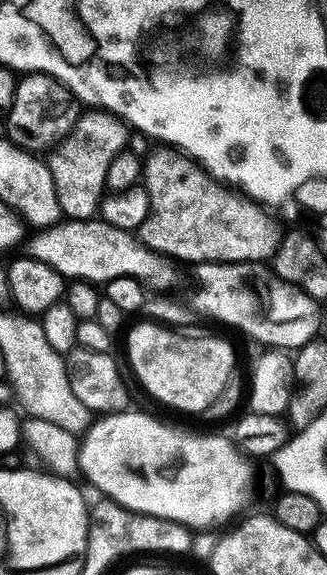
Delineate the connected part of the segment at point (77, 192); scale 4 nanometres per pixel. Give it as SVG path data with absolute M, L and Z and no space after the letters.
M88 108L81 113L80 119L74 124L74 128L70 128L69 132L60 142L57 142L55 146L51 147L47 151L46 161L50 172L54 176L54 192L58 192L58 204L60 205L60 213L65 219L69 218L94 218L97 217L100 209L100 200L106 193L106 171L110 169L110 164L114 161L114 156L118 156L128 145L128 136L130 133L130 127L127 122L124 122L116 114L109 114L106 110L98 110L95 108Z

